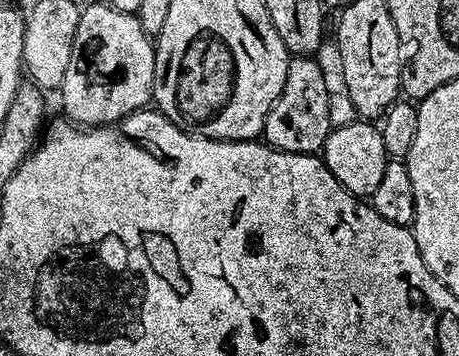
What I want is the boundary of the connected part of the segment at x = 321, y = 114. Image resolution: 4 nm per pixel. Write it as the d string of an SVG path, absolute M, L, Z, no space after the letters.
M294 56L288 66L288 78L280 98L272 106L266 119L265 143L282 152L321 153L330 133L328 102L332 91L326 85L326 76L314 56Z

